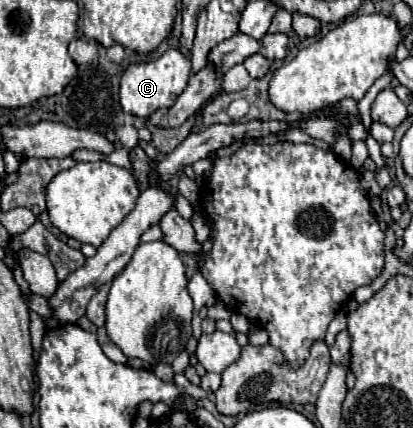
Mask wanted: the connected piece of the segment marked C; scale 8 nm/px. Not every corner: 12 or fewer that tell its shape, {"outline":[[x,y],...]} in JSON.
{"outline":[[179,49],[131,63],[121,77],[123,111],[145,119],[187,87]]}

